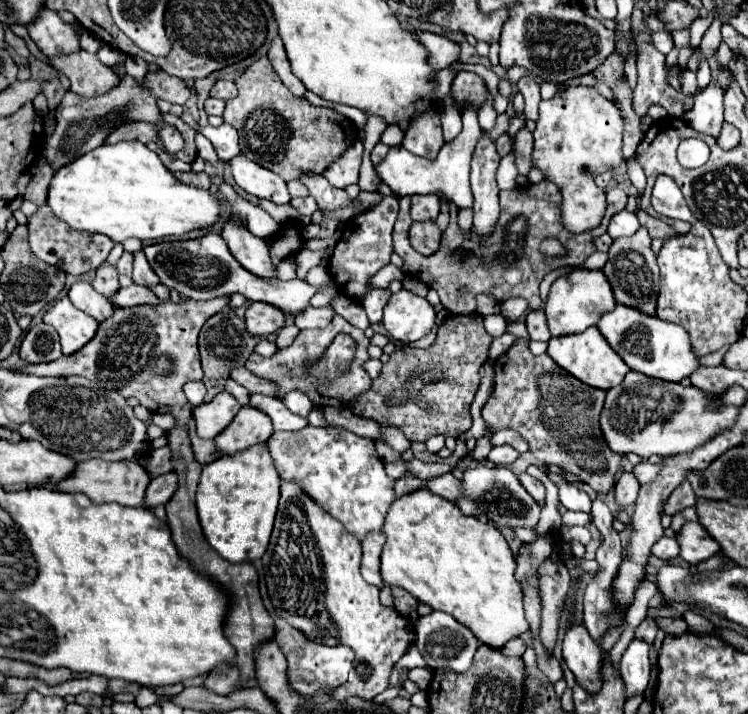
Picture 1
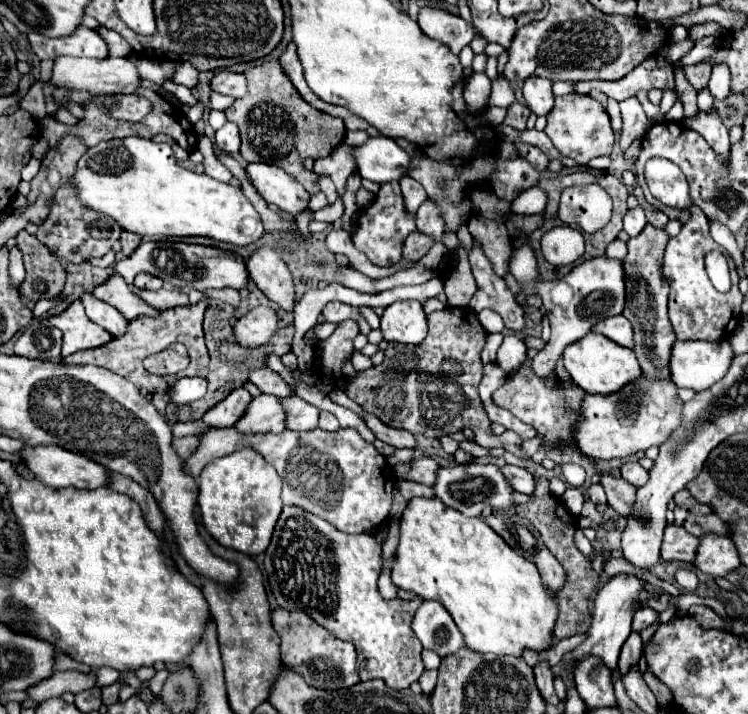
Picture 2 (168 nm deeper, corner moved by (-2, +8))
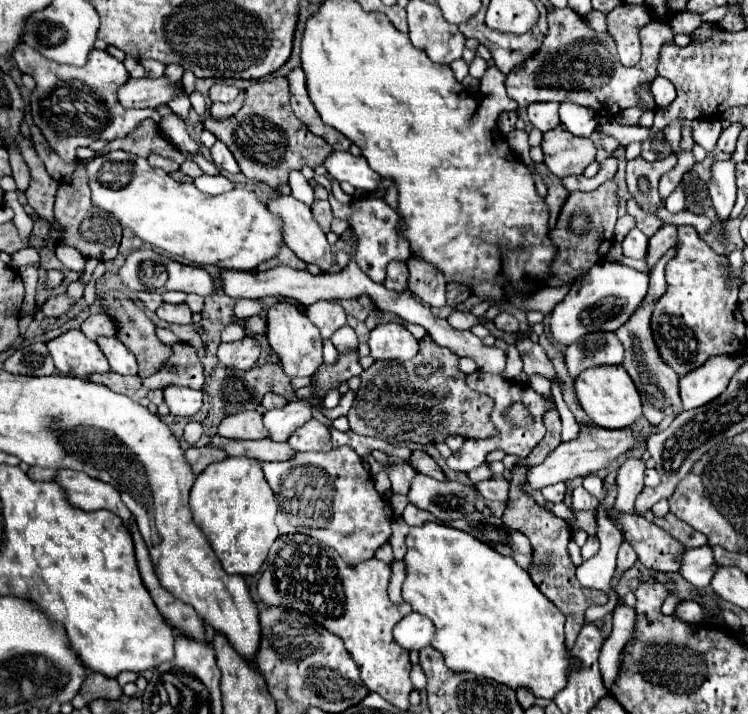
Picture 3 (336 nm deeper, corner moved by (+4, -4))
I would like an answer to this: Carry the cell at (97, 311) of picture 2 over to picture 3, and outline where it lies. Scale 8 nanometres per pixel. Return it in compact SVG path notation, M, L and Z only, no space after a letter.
M100 336L96 340L100 344L100 350L110 362L110 370L118 374L136 374L138 366L134 360L134 354L116 338L116 336Z

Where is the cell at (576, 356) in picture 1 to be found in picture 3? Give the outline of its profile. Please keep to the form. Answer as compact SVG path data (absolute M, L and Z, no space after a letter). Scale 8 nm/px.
M594 366L582 370L574 378L574 392L588 418L602 428L628 428L638 420L638 416L642 416L638 390L624 366Z

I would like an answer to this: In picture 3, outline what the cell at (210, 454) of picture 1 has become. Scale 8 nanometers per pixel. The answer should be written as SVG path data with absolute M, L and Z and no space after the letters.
M350 446L332 448L330 452L296 452L292 458L282 462L258 460L258 464L264 470L266 482L270 484L278 502L276 524L280 534L300 532L306 536L316 536L324 544L332 546L342 556L342 560L346 560L346 564L358 564L362 560L374 558L376 548L390 540L392 506L376 492L370 472L364 468L360 456Z

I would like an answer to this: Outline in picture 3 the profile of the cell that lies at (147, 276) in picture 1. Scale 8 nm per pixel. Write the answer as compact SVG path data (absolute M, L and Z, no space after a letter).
M138 292L136 296L138 296L138 300L140 300L148 310L152 310L152 312L162 304L162 296L156 294L156 292Z

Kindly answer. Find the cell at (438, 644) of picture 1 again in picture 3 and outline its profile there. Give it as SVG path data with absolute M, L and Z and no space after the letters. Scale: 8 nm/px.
M412 612L412 614L404 616L400 620L400 624L394 628L396 642L402 648L406 648L408 652L410 650L420 652L422 648L432 646L434 636L436 636L436 626L432 624L430 618L418 614L418 612Z

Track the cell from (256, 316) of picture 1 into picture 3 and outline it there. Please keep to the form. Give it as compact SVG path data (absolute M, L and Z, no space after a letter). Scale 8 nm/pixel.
M244 336L242 340L236 340L230 344L220 344L218 360L228 368L250 370L252 366L256 366L260 350L262 350L262 346L260 346L258 338Z

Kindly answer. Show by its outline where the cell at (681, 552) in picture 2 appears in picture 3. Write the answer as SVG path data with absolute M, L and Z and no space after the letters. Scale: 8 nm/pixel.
M710 546L700 548L684 548L680 558L680 574L694 584L696 588L704 588L710 584L710 578L716 572L714 556L710 552Z

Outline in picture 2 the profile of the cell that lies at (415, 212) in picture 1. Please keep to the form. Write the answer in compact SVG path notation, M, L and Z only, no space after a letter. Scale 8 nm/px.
M426 200L418 212L416 212L416 230L430 236L434 242L442 242L444 234L444 220L440 218L438 206L430 200Z

